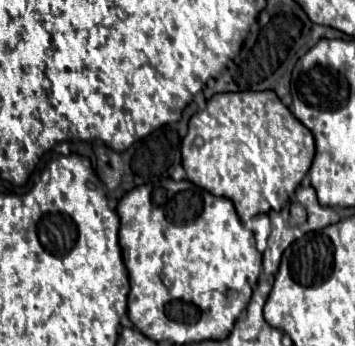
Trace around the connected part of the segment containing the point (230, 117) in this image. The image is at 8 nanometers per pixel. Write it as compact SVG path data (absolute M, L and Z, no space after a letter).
M274 91L216 93L208 99L204 111L192 115L190 129L182 141L182 165L186 169L186 179L212 195L230 199L242 221L248 221L258 213L268 213L270 209L282 209L290 201L302 177L308 173L314 155L316 145L312 133L292 115Z

